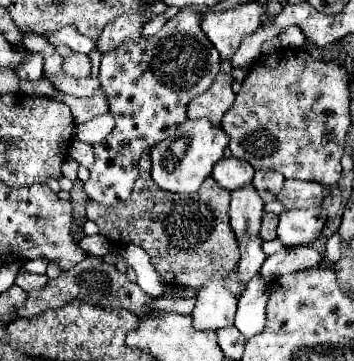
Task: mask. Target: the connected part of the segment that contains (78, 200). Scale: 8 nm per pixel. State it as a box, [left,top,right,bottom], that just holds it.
[70,180,88,242]

